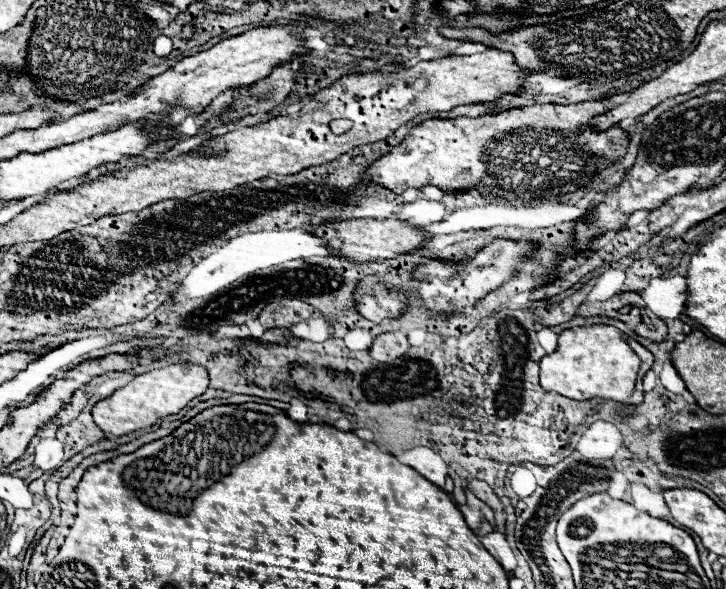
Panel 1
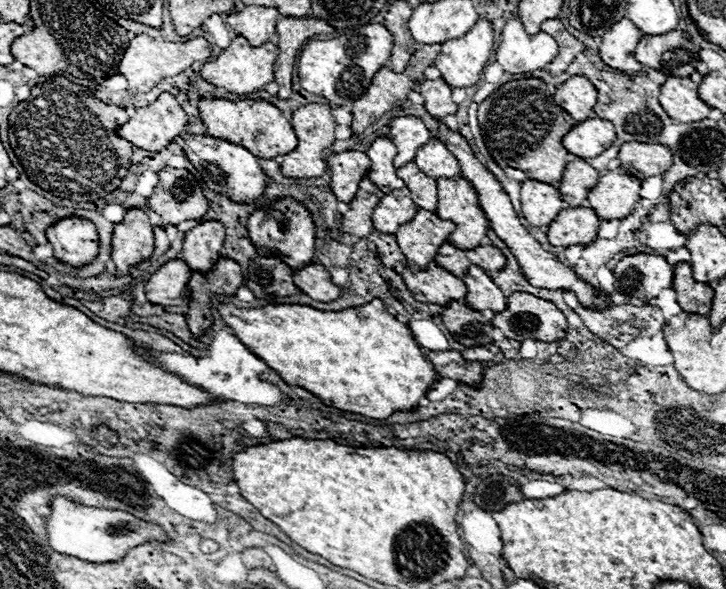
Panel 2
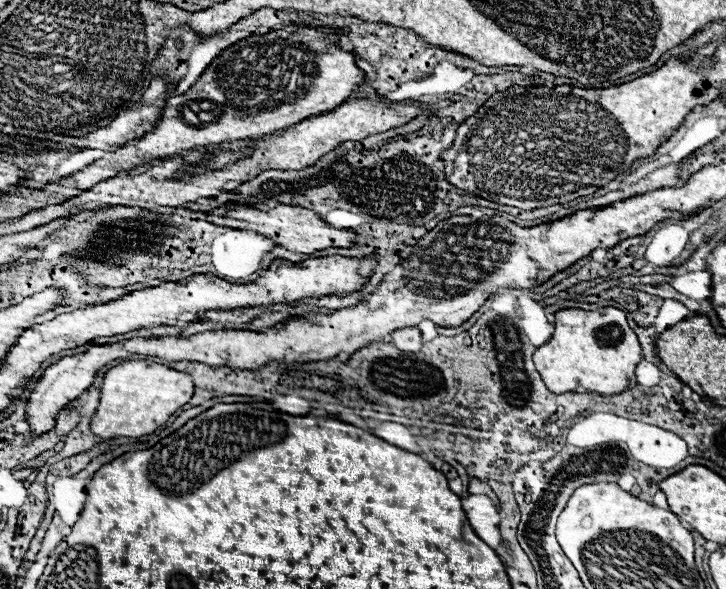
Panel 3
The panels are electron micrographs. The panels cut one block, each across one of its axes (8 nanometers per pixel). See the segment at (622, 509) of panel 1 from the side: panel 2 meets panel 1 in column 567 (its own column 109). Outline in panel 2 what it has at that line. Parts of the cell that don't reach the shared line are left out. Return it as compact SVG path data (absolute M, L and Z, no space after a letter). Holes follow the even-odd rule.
M56 496L52 500L52 514L46 520L46 524L48 524L48 532L50 532L50 544L54 546L54 550L74 554L74 556L78 556L78 554L94 556L98 552L102 552L102 554L110 552L110 560L114 560L114 558L124 556L130 546L136 546L144 540L166 542L166 536L160 530L160 526L142 522L128 512L108 512L108 510L98 510L98 508L84 508L62 496Z

